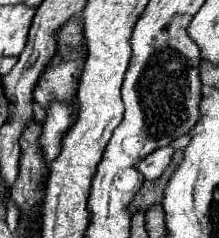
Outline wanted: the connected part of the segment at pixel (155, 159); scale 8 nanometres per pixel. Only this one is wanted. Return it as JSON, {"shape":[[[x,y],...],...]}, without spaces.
{"shape":[[[159,147],[155,153],[147,155],[143,161],[139,161],[139,171],[145,175],[145,179],[157,179],[165,167],[169,165],[173,157],[173,147]]]}

